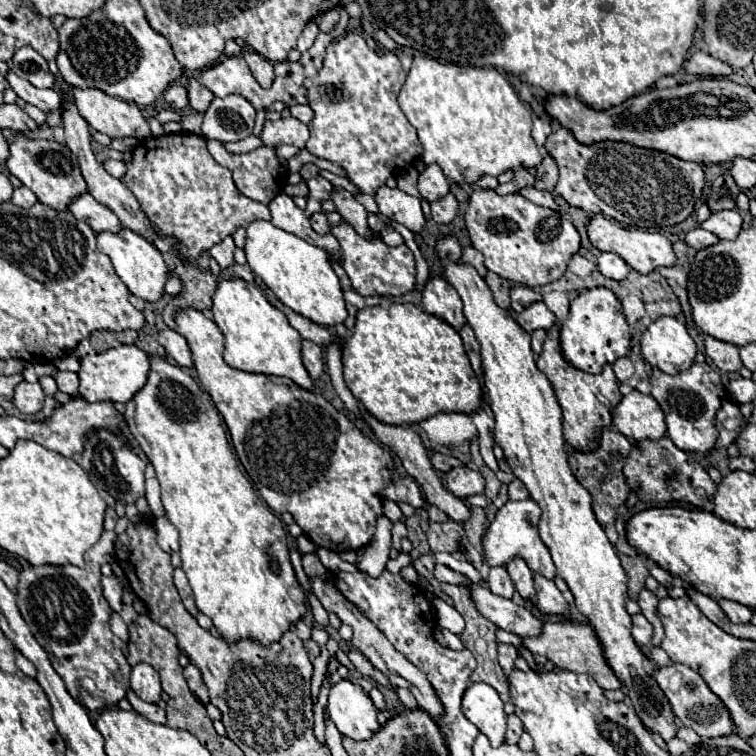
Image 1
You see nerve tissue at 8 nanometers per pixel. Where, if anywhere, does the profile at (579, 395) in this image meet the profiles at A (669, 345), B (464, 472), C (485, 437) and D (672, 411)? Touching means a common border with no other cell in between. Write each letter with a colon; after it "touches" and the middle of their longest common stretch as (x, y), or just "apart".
A: apart
B: apart
C: apart
D: apart

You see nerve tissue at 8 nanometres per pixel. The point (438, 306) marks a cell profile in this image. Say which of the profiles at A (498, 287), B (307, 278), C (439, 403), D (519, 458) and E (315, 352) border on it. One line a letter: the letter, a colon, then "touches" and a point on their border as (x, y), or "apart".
A: apart
B: apart
C: touches (438, 316)
D: touches (458, 295)
E: apart

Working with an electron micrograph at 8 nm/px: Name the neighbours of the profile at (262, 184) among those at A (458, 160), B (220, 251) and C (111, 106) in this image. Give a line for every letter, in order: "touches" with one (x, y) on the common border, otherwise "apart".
A: apart
B: apart
C: apart

